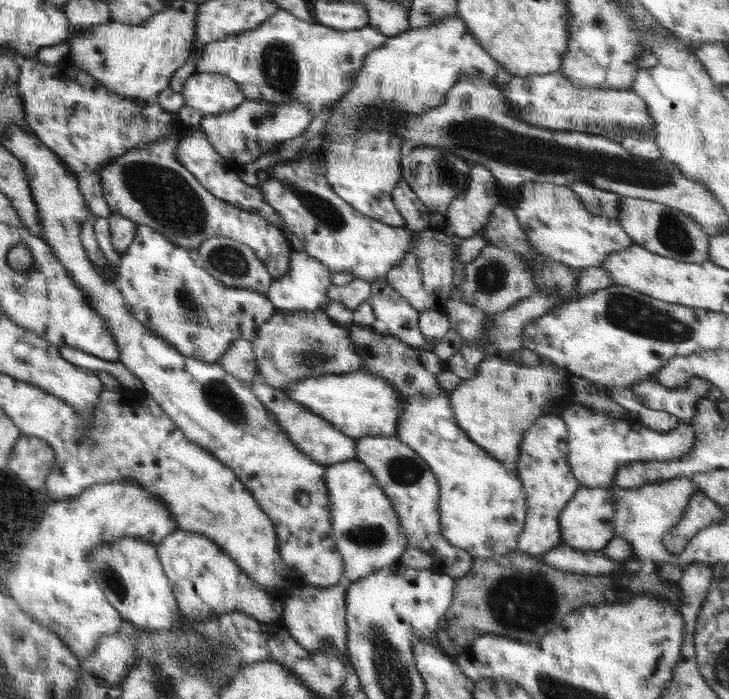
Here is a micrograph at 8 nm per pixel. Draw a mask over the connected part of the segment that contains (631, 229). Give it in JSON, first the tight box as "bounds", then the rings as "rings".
{"bounds":[618,195,709,263],"rings":[[[620,195],[618,218],[626,234],[648,252],[680,261],[681,263],[703,263],[709,260],[709,235],[700,230],[699,224],[685,212],[652,200],[630,198]]]}

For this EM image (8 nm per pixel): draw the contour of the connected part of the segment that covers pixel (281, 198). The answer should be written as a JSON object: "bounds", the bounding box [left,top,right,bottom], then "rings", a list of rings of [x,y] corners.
{"bounds":[257,153,418,283],"rings":[[[308,153],[304,161],[281,162],[267,169],[268,180],[257,185],[258,189],[262,191],[264,199],[282,217],[286,228],[298,236],[303,252],[325,264],[332,274],[342,271],[350,272],[354,278],[371,283],[385,277],[386,272],[390,272],[394,266],[398,266],[402,262],[402,256],[406,256],[410,252],[410,248],[414,246],[414,240],[418,236],[416,231],[408,229],[406,226],[397,227],[384,224],[380,220],[358,212],[348,202],[344,202],[328,184],[325,177],[325,166],[320,159],[316,159],[316,154]]]}

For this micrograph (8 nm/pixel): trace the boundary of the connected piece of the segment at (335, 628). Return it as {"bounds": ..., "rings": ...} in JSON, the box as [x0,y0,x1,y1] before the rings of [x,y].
{"bounds":[280,582,346,658],"rings":[[[345,582],[325,588],[305,584],[298,596],[287,598],[280,620],[284,621],[292,639],[308,651],[319,649],[324,640],[330,640],[338,647],[342,658],[346,658],[346,586]]]}

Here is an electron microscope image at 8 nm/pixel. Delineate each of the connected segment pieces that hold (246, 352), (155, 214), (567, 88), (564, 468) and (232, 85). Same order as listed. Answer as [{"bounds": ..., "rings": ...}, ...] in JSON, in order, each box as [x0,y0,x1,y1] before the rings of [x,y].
[{"bounds":[217,340,258,384],"rings":[[[236,340],[217,363],[226,373],[232,374],[242,382],[251,384],[258,379],[256,356],[251,350],[250,340]]]},{"bounds":[100,120,295,279],"rings":[[[180,120],[177,123],[176,133],[130,148],[114,157],[108,165],[100,167],[100,184],[111,213],[128,217],[139,225],[162,232],[175,245],[186,249],[197,249],[210,238],[227,237],[238,240],[257,253],[258,259],[264,263],[274,279],[284,276],[295,252],[292,244],[285,240],[281,229],[269,224],[262,216],[216,198],[180,164],[176,159],[176,148],[180,138],[189,131],[189,126]]]},{"bounds":[500,71,654,135],"rings":[[[562,71],[532,76],[513,75],[512,80],[502,86],[500,91],[515,104],[516,117],[539,127],[578,131],[596,135],[606,135],[616,126],[629,131],[637,126],[653,126],[654,120],[648,115],[646,101],[636,92],[604,87],[582,87],[573,83]]]},{"bounds":[516,415,580,554],"rings":[[[546,415],[536,419],[536,422],[524,432],[520,446],[520,457],[516,462],[516,473],[526,491],[526,522],[524,530],[518,538],[518,550],[525,554],[544,554],[563,544],[560,533],[560,514],[568,500],[574,498],[580,483],[572,475],[568,465],[568,431],[560,415]]]},{"bounds":[180,72,247,116],"rings":[[[194,72],[184,82],[180,94],[184,97],[185,106],[202,116],[231,112],[247,99],[237,82],[210,72]]]}]

